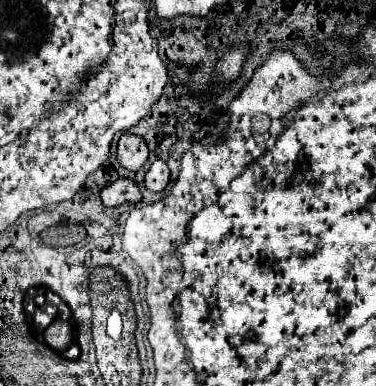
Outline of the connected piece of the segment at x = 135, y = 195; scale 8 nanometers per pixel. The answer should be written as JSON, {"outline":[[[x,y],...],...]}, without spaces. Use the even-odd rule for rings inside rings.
{"outline":[[[117,179],[109,183],[101,191],[101,201],[105,207],[117,207],[123,203],[139,203],[141,201],[141,191],[135,179]]]}

